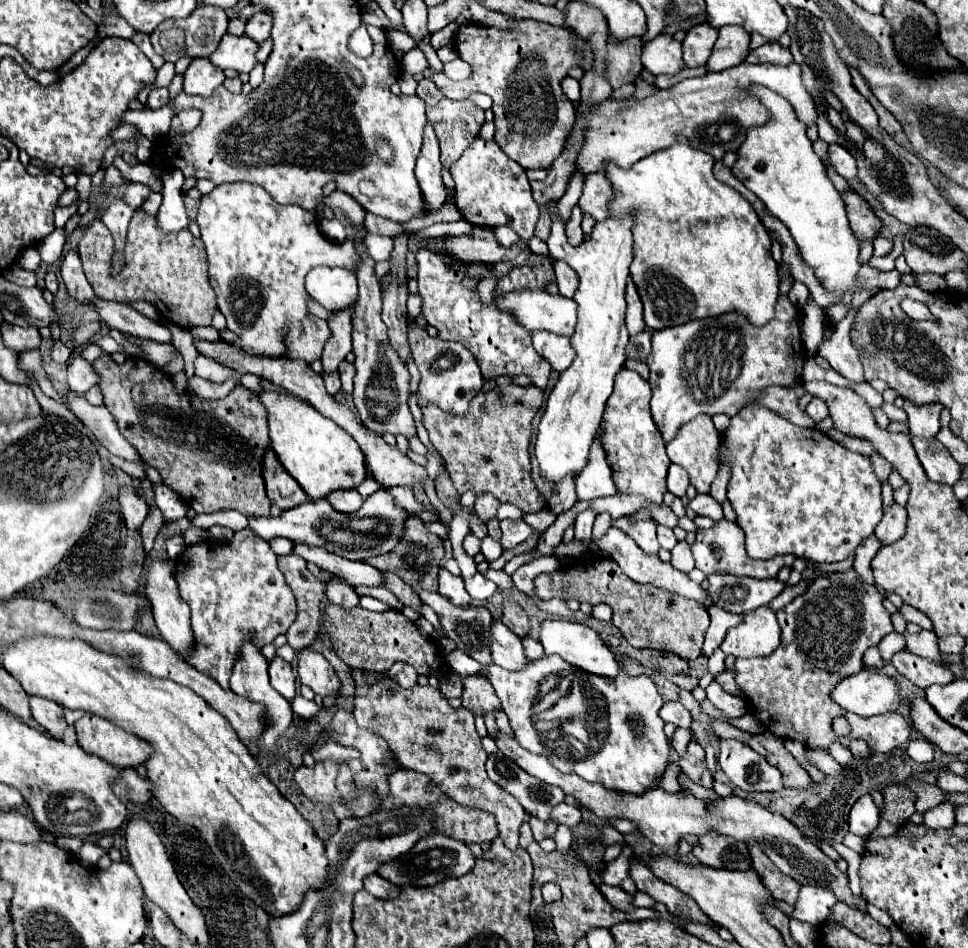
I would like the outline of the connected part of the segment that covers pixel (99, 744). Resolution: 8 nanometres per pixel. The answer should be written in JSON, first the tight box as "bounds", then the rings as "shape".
{"bounds":[75,714,151,768],"shape":[[[85,714],[75,722],[75,730],[77,742],[83,750],[103,758],[117,768],[133,768],[143,764],[151,754],[151,746],[147,746],[147,742],[101,716]]]}

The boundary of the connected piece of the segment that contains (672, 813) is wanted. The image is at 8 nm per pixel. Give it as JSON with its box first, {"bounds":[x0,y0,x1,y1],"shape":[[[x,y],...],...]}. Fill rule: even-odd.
{"bounds":[495,732,865,910],"shape":[[[497,732],[495,736],[495,744],[497,748],[507,756],[513,758],[525,772],[529,772],[531,776],[559,786],[565,794],[571,794],[579,800],[581,806],[591,808],[597,816],[601,818],[629,818],[639,826],[639,832],[645,834],[653,844],[665,848],[673,848],[677,844],[677,840],[685,834],[705,834],[707,830],[715,830],[719,834],[727,834],[733,836],[735,840],[759,840],[765,850],[765,854],[773,860],[773,864],[787,876],[791,876],[793,880],[797,880],[799,884],[811,884],[811,886],[831,886],[831,890],[835,890],[835,894],[839,894],[839,898],[843,898],[845,904],[849,906],[857,906],[859,910],[865,910],[865,900],[863,898],[853,898],[851,890],[849,890],[849,880],[845,874],[839,872],[839,868],[835,866],[835,862],[831,858],[827,858],[817,846],[811,846],[811,842],[807,842],[803,838],[803,834],[799,834],[799,830],[781,814],[769,812],[767,808],[755,804],[755,802],[745,802],[739,796],[729,796],[725,800],[717,800],[717,802],[703,802],[695,796],[683,796],[683,794],[669,794],[661,788],[653,788],[647,790],[647,794],[641,796],[627,796],[627,794],[611,794],[611,790],[603,790],[603,786],[595,786],[591,782],[585,782],[583,778],[579,778],[577,774],[563,774],[559,772],[549,760],[547,756],[541,754],[533,754],[529,750],[523,750],[521,744],[513,738],[513,734],[503,734]]]}

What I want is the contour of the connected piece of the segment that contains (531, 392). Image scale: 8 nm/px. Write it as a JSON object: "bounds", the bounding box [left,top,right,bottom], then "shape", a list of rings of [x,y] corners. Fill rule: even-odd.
{"bounds":[421,386,543,512],"shape":[[[507,386],[479,392],[469,402],[465,416],[449,414],[435,404],[421,406],[423,424],[429,432],[433,446],[447,462],[447,472],[453,486],[463,494],[465,490],[491,492],[501,502],[511,502],[523,512],[537,512],[543,508],[543,498],[531,480],[529,462],[529,440],[531,420],[541,408],[543,392],[537,386]]]}

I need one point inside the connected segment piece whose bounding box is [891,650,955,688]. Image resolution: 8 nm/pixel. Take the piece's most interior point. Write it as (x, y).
(922, 672)

